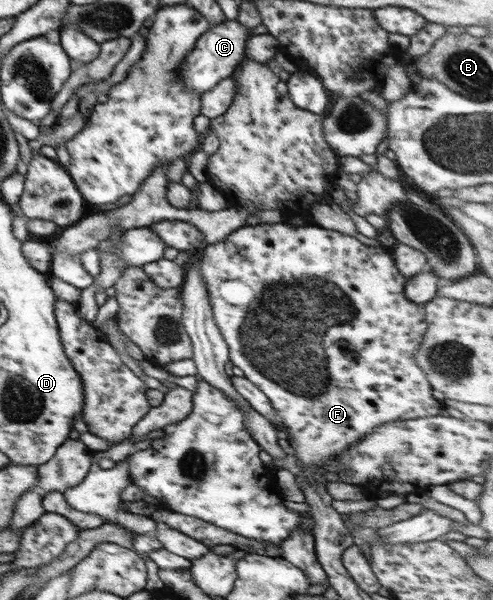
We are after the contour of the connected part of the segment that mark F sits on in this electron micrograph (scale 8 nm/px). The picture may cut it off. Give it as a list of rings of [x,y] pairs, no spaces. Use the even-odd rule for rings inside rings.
[[[292,221],[279,223],[258,223],[254,226],[247,225],[234,230],[225,240],[210,244],[202,248],[200,271],[207,285],[211,306],[213,307],[213,318],[217,322],[217,328],[228,346],[230,362],[240,372],[244,373],[252,384],[255,384],[275,409],[276,415],[282,422],[283,430],[289,436],[291,451],[299,460],[299,468],[295,476],[305,475],[308,479],[325,479],[326,484],[335,475],[324,473],[325,466],[337,464],[339,456],[354,445],[373,428],[381,423],[393,423],[398,420],[413,420],[439,415],[444,403],[435,400],[433,389],[427,381],[427,376],[415,361],[415,354],[419,352],[419,346],[423,344],[423,336],[427,332],[428,322],[423,311],[423,306],[411,302],[404,295],[404,284],[407,277],[403,276],[394,263],[394,259],[383,246],[367,246],[355,237],[341,234],[340,232],[321,228],[315,224],[304,224],[300,227],[294,226]],[[339,340],[347,340],[351,348],[357,352],[357,358],[349,358],[343,348],[339,348]]]

